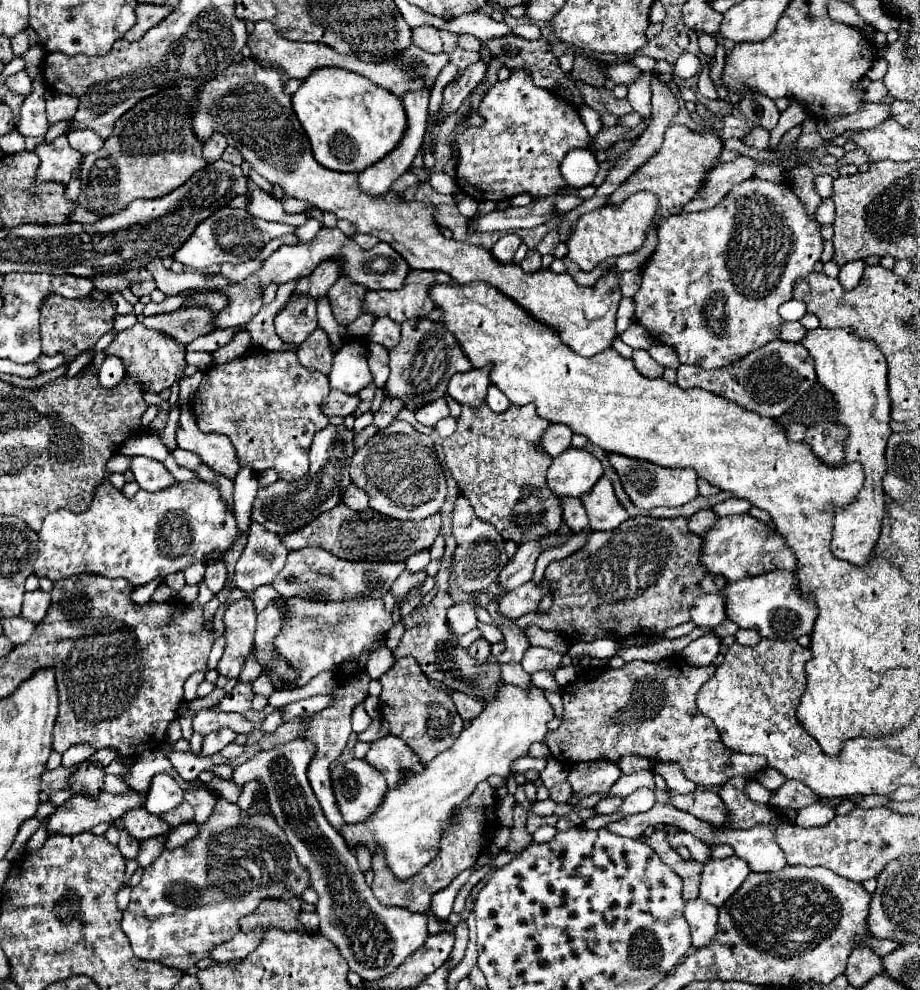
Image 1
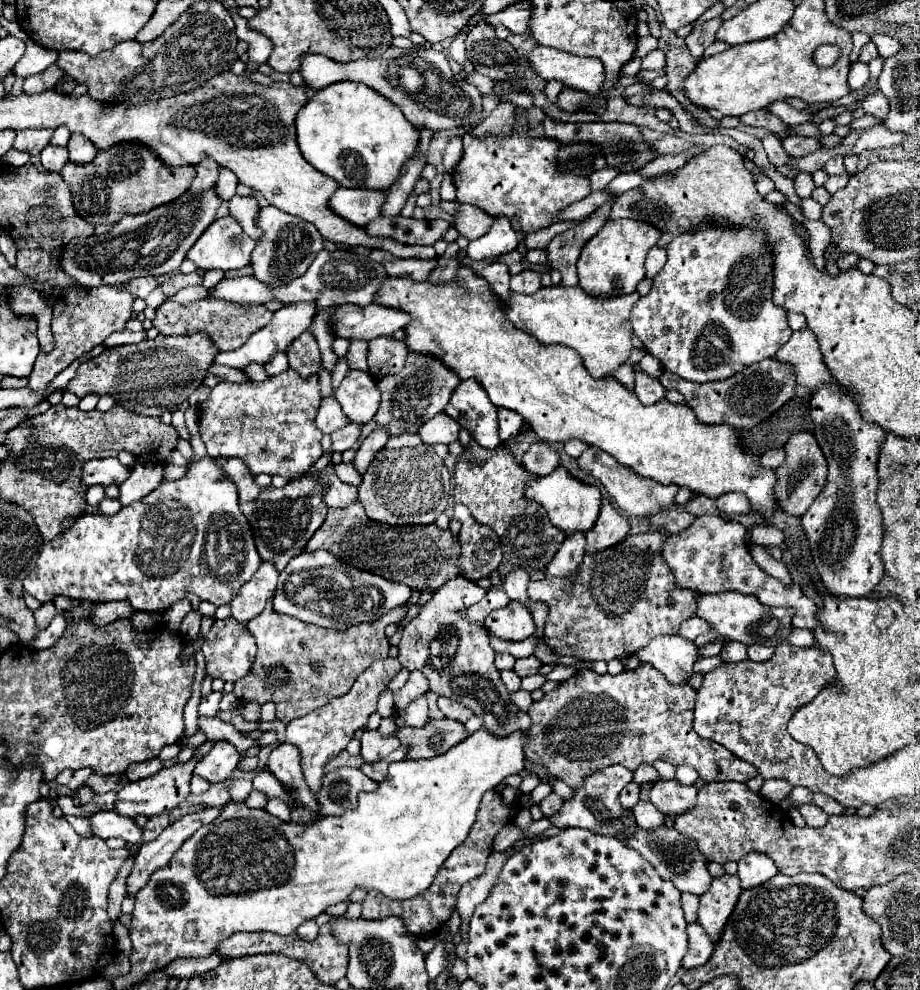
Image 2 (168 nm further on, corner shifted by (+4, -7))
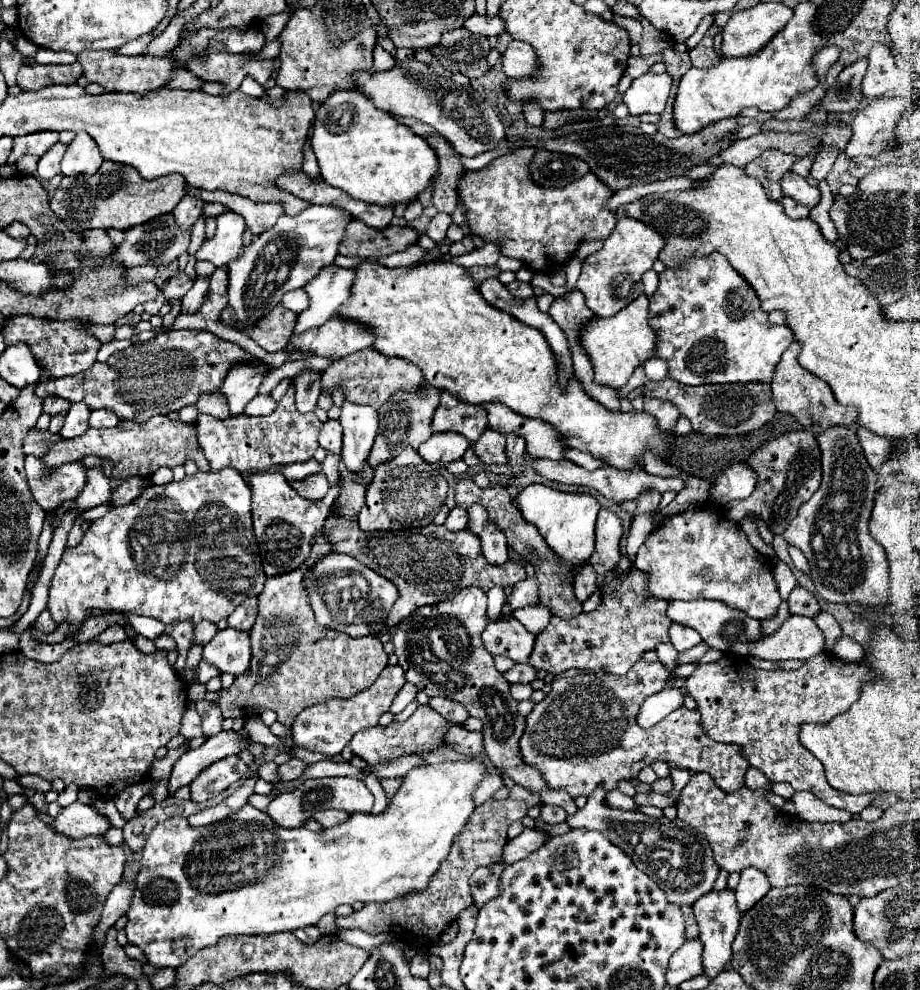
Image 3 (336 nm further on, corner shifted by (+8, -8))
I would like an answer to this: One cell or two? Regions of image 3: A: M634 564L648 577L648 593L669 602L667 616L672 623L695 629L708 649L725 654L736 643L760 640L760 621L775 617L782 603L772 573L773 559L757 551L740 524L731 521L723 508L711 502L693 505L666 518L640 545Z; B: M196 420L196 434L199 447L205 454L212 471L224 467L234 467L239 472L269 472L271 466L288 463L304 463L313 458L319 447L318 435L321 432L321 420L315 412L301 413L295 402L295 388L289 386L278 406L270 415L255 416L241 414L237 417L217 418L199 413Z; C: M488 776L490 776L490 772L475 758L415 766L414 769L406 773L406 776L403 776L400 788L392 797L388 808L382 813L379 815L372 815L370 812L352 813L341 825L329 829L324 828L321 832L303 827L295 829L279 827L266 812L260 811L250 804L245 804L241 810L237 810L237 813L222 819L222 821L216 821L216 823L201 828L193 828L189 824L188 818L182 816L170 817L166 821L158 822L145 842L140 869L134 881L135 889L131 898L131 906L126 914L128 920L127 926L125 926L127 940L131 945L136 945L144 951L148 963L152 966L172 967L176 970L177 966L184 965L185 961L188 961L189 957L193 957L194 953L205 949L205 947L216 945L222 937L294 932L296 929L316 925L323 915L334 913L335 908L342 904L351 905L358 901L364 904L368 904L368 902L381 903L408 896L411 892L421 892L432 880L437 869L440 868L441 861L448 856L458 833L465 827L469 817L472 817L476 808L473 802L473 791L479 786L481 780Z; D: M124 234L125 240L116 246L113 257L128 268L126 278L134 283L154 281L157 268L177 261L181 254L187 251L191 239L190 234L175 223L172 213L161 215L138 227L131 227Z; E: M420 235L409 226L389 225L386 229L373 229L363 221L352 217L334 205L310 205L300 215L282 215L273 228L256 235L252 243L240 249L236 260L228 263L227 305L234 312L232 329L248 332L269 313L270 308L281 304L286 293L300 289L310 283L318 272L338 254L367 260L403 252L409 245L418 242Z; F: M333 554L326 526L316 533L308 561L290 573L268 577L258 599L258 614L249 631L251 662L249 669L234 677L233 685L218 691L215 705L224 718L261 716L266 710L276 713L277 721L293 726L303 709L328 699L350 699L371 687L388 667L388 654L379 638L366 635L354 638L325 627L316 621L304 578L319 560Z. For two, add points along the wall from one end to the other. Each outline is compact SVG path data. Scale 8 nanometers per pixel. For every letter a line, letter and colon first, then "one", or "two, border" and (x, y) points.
A: two, border (669, 602), (701, 598), (721, 600), (728, 606), (744, 611), (759, 621)
B: one
C: one
D: two, border (157, 267), (154, 264), (142, 264), (128, 268)
E: two, border (352, 220), (344, 228), (343, 237), (339, 241), (337, 248), (338, 253)
F: one

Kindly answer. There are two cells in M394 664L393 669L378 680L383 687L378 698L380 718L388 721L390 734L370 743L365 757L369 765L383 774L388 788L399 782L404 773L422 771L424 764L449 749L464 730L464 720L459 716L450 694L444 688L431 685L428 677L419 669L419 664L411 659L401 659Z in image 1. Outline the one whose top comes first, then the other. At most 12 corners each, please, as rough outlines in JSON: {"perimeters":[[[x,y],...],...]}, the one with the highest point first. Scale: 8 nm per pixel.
{"perimeters":[[[411,659],[378,680],[380,718],[426,764],[463,732]],[[390,734],[370,743],[365,760],[388,788],[424,763]]]}

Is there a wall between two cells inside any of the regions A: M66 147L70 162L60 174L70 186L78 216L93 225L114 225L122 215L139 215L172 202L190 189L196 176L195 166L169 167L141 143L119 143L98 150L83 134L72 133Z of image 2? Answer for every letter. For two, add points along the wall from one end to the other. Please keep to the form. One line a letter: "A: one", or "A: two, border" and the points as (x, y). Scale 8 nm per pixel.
A: two, border (98, 150), (92, 161), (87, 164), (78, 164), (70, 161)

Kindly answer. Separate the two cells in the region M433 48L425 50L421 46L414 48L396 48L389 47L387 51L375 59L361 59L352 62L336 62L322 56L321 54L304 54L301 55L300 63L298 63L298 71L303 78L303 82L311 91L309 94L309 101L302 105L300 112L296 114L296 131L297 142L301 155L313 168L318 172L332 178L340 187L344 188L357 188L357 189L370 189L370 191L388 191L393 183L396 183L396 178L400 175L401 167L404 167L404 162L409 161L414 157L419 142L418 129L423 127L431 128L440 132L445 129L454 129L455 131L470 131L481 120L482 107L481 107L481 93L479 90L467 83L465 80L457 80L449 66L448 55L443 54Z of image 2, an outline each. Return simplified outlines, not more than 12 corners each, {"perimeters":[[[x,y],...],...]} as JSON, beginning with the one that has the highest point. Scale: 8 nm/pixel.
{"perimeters":[[[389,47],[375,59],[301,55],[309,91],[361,82],[414,128],[470,131],[481,93],[448,55]],[[361,82],[311,92],[303,158],[344,188],[388,191],[418,128]]]}

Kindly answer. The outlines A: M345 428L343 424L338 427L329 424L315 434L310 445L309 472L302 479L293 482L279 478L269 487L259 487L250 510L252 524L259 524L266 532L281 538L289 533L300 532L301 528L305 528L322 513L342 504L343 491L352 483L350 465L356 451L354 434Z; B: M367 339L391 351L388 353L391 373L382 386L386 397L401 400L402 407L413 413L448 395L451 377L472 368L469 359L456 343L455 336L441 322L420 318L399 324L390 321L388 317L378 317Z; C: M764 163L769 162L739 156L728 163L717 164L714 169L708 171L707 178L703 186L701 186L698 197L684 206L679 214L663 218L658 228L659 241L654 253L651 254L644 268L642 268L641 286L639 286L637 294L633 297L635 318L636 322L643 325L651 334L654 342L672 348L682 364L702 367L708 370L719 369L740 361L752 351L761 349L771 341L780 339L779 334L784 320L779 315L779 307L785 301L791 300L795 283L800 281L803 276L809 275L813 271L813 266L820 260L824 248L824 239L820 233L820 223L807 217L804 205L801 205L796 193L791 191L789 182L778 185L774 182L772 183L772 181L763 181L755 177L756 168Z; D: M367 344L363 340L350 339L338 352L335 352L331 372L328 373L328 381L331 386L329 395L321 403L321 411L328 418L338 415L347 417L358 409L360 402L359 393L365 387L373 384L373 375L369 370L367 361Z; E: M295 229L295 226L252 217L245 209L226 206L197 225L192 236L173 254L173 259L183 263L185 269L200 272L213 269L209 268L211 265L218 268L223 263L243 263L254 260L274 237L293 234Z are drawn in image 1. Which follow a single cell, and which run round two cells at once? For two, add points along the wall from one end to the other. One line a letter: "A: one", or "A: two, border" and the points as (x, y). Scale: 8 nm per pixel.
A: one
B: two, border (400, 324), (399, 343), (391, 351)
C: two, border (754, 176), (735, 185), (713, 206), (702, 210), (682, 212)
D: two, border (331, 388), (344, 392), (357, 396)
E: one

